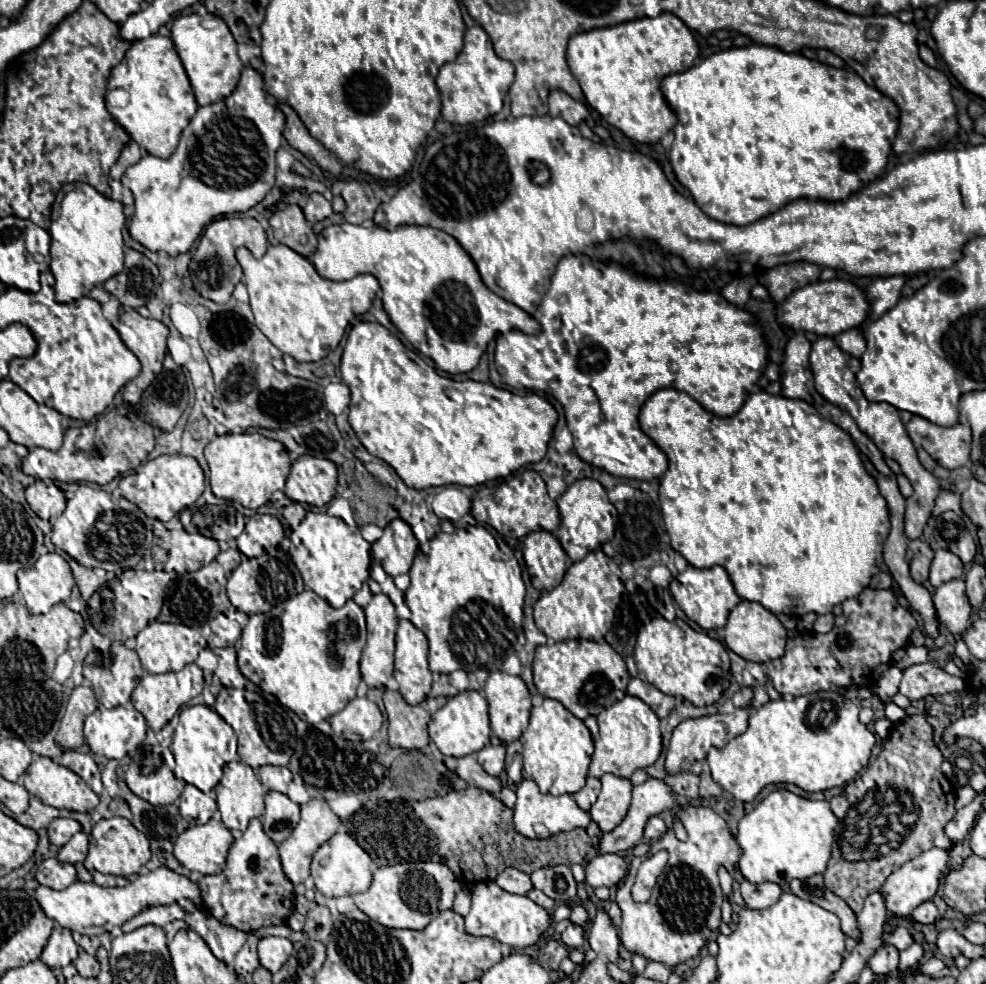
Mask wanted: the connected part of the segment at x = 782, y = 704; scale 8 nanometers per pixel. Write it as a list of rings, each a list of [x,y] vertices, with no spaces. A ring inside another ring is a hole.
[[[814,692],[800,698],[770,700],[750,714],[750,726],[744,734],[730,740],[724,748],[710,748],[706,760],[716,784],[730,792],[736,800],[752,802],[768,784],[796,784],[806,792],[822,792],[834,786],[844,786],[852,780],[870,758],[876,744],[874,734],[858,720],[856,702],[840,696],[838,692]]]

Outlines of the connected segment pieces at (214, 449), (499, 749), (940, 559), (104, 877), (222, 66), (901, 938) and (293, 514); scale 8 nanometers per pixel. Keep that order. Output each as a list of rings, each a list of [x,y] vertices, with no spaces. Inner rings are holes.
[[[226,434],[216,436],[204,450],[210,464],[210,486],[218,498],[240,502],[244,508],[260,508],[278,490],[284,490],[290,474],[288,450],[282,442],[270,440],[262,434]]]
[[[500,744],[500,746],[484,746],[478,754],[476,754],[476,758],[478,758],[478,762],[482,764],[482,768],[490,774],[490,776],[498,776],[502,770],[504,770],[504,754],[506,754],[506,750],[504,750],[504,746]]]
[[[936,550],[932,566],[930,566],[930,584],[932,586],[940,586],[948,580],[954,578],[962,578],[964,576],[964,564],[962,560],[958,560],[958,556],[954,556],[952,552],[946,550]]]
[[[92,872],[92,876],[94,876],[94,882],[98,884],[98,886],[126,886],[128,884],[128,880],[126,878],[122,878],[122,876],[110,876],[110,874],[100,874],[100,872]]]
[[[210,13],[204,16],[198,14],[176,16],[172,24],[172,40],[194,88],[196,102],[200,106],[224,100],[226,96],[232,94],[244,66],[236,54],[236,40],[232,38],[224,20]]]
[[[898,926],[892,934],[884,934],[884,944],[894,944],[898,950],[904,950],[912,944],[912,936],[910,932],[906,930],[906,926]]]
[[[292,502],[290,506],[282,508],[282,516],[288,520],[290,528],[295,529],[306,515],[306,510],[298,502]]]

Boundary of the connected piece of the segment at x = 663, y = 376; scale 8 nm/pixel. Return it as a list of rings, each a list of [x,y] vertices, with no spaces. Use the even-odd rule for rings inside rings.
[[[587,255],[565,256],[559,261],[550,290],[538,308],[538,322],[542,324],[542,332],[538,335],[523,337],[520,331],[513,330],[496,338],[498,374],[512,388],[552,394],[566,411],[566,424],[574,434],[575,453],[584,462],[618,478],[654,480],[668,468],[666,454],[640,430],[638,424],[638,412],[652,392],[660,388],[676,388],[698,400],[698,404],[716,416],[734,416],[746,396],[754,392],[768,362],[762,330],[754,316],[736,308],[719,292],[697,291],[680,282],[646,280],[620,264],[596,264]]]

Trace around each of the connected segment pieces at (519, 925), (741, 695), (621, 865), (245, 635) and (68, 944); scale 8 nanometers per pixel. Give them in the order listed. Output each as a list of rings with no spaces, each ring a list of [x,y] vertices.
[[[482,880],[476,884],[476,890],[472,894],[472,908],[466,916],[466,932],[472,936],[490,936],[496,938],[498,942],[512,946],[512,948],[528,948],[534,944],[542,942],[542,936],[546,934],[546,930],[550,928],[550,914],[538,906],[536,902],[532,902],[528,896],[518,896],[518,894],[510,894],[506,890],[502,890],[494,880]]]
[[[740,688],[734,696],[732,696],[732,702],[734,702],[734,706],[736,708],[744,708],[744,706],[748,706],[750,702],[752,702],[752,690],[750,688]]]
[[[596,854],[586,864],[586,882],[594,888],[598,886],[616,886],[628,870],[628,864],[618,854]]]
[[[304,590],[302,594],[287,598],[284,604],[274,608],[270,614],[256,614],[256,618],[250,616],[250,622],[242,630],[240,638],[242,648],[238,648],[238,666],[248,680],[258,684],[264,692],[274,694],[280,704],[288,706],[304,722],[318,724],[326,720],[330,724],[329,718],[338,714],[356,696],[356,688],[360,684],[358,662],[364,644],[364,612],[360,606],[356,606],[354,600],[336,610],[312,590]]]
[[[56,928],[50,938],[48,944],[42,952],[42,962],[48,968],[64,968],[70,962],[74,962],[78,956],[78,944],[72,940],[72,932],[66,928]]]

